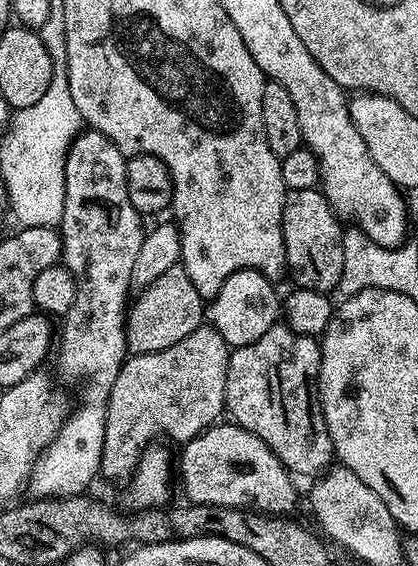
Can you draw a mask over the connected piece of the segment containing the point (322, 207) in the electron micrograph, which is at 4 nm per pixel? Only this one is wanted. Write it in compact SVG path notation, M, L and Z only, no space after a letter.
M304 188L287 194L282 210L282 236L286 250L286 266L294 274L298 287L313 291L333 292L338 286L344 266L343 224L321 190Z

